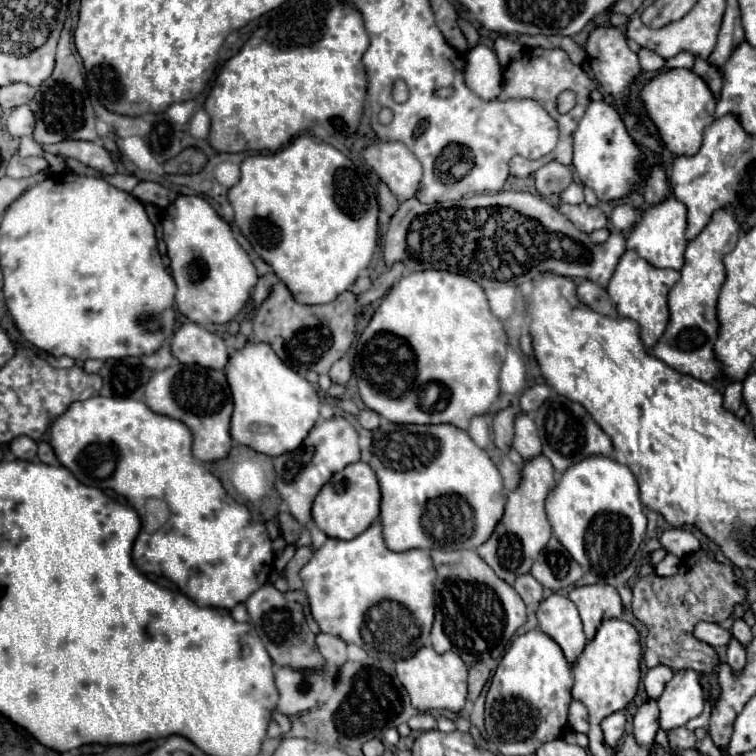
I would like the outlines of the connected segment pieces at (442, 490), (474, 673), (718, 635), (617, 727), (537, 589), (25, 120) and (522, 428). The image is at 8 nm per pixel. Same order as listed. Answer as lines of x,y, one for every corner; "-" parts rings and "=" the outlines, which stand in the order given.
383,419
383,425
373,431
373,457
369,461
371,469
377,473
381,485
381,525
383,539
391,551
409,549
477,549
483,545
495,525
503,517
507,493
503,487
503,477
497,465
489,459
467,431
455,425
395,425
=
477,663
469,669
469,699
471,701
475,701
481,695
489,677
491,677
491,671
483,663
=
701,621
695,627
695,637
699,641
705,641
705,643
713,645
713,647
719,647
719,645
727,645
731,641
731,631
723,629
717,623
705,623
705,621
=
619,711
619,713
613,713
611,717
603,719
601,729
603,729
603,733
605,733
607,745
615,747
615,745
619,743
619,739
623,737
623,731
625,731
625,713
=
531,575
519,577
519,581
515,581
513,589
521,595
523,603
529,605
529,607
539,605
541,599
543,599
543,587
541,587
539,581
535,581
535,577
531,577
=
19,105
11,111
11,115
7,117
7,129
11,135
15,137
25,137
31,135
35,127
35,117
33,111
29,109
29,105
=
525,413
515,421
515,441
513,447
521,453
523,461
529,461
541,453
541,441
535,433
535,423

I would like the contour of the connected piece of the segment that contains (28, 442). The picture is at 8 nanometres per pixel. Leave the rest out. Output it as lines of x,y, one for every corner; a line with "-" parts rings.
17,437
15,441
11,441
9,447
17,459
25,459
25,461
37,459
37,441
33,441
31,437

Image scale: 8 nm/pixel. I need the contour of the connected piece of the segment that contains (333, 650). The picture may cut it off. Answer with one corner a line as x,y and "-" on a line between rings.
319,633
317,635
317,647
319,647
319,653
323,655
323,659
331,665
341,667
347,661
347,643
333,637
333,635

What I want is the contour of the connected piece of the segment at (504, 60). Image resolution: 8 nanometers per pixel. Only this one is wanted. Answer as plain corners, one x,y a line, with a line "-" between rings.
497,37
495,53
497,53
501,67
507,67
511,61
523,57
523,45
519,45
515,39
509,39
509,37

